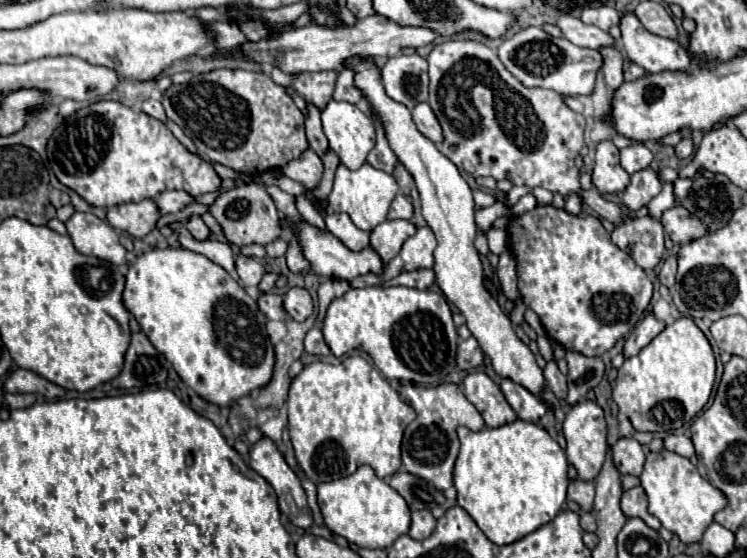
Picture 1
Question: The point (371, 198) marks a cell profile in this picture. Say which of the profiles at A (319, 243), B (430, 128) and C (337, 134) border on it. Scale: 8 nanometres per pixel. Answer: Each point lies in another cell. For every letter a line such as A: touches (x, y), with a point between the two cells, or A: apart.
A: apart
B: apart
C: touches (352, 168)

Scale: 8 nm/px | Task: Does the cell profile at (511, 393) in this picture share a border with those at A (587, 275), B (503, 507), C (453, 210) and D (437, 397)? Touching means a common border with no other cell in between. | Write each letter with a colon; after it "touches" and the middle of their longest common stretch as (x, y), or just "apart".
A: apart
B: touches (527, 420)
C: touches (522, 386)
D: apart

